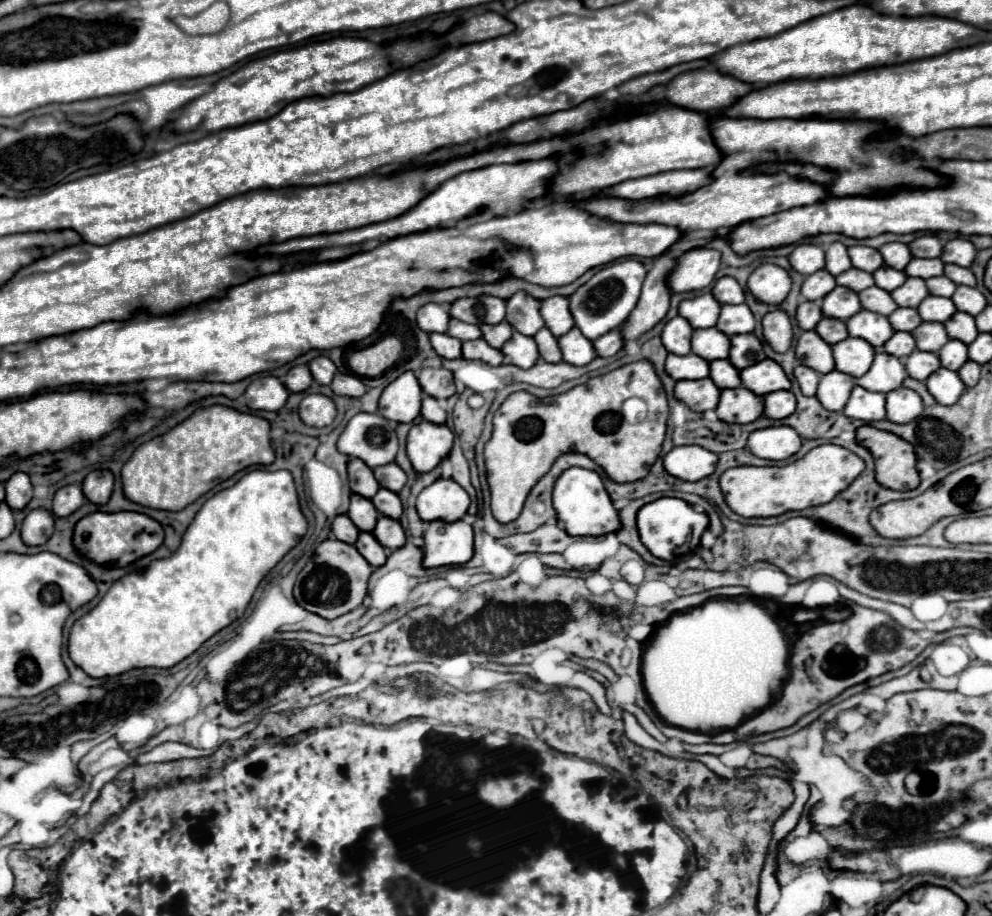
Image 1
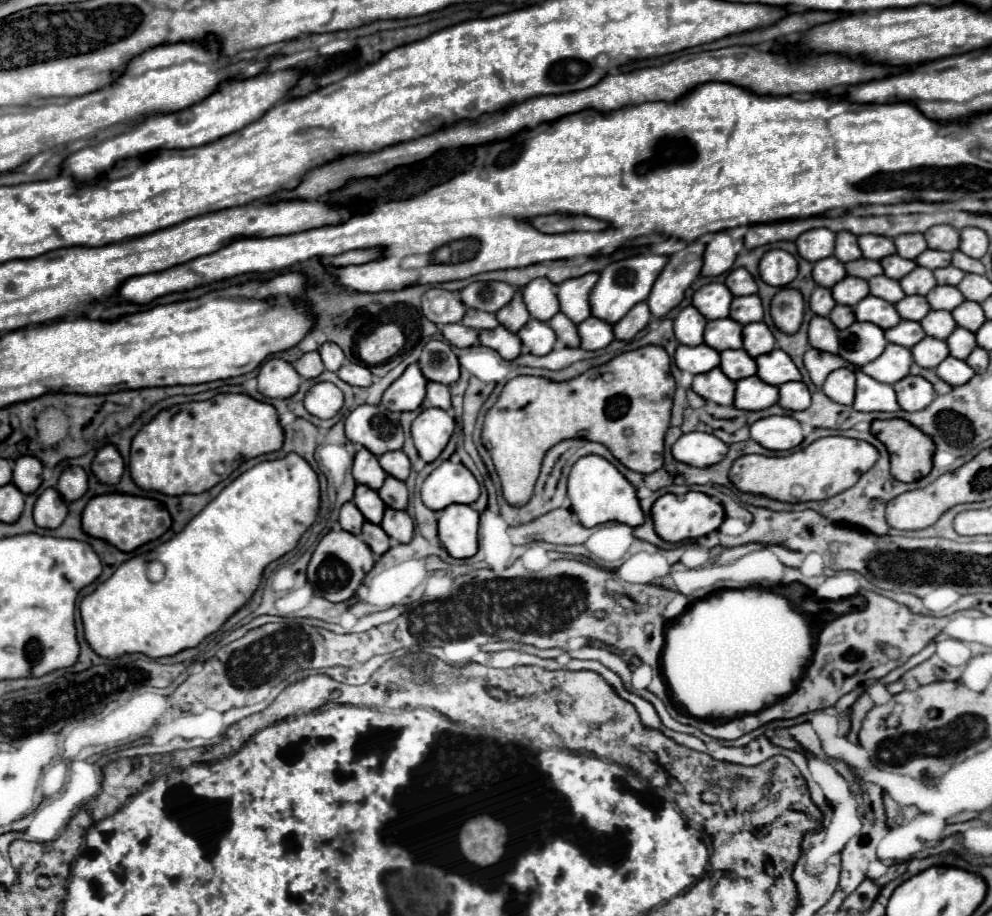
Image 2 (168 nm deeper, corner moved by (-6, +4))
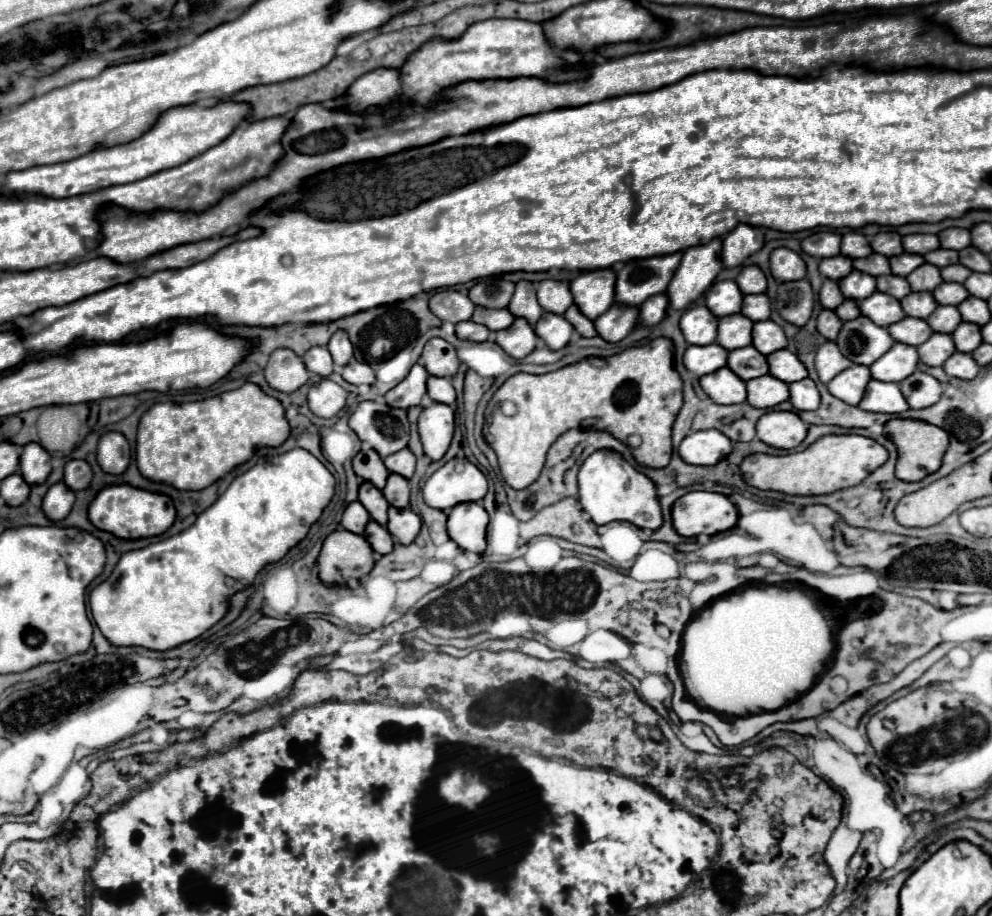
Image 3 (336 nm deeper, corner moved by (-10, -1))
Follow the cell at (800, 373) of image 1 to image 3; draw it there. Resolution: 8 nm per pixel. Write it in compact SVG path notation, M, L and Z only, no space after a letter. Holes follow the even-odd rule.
M825 340L819 350L817 350L817 356L815 356L815 368L817 368L817 374L821 378L823 384L831 382L831 378L835 378L839 372L851 368L853 362L847 360L835 342L831 340Z

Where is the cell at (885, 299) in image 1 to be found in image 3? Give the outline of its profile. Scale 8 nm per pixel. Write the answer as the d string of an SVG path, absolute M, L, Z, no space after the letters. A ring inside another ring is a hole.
M887 274L887 276L877 278L877 290L887 292L887 294L895 296L897 300L901 300L911 292L911 286L909 286L909 282L905 278L899 278L895 274Z

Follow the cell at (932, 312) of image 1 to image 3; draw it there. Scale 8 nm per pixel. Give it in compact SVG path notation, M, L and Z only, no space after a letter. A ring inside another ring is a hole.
M941 282L935 290L933 290L933 296L937 300L937 304L961 304L969 294L965 290L963 284L959 282Z

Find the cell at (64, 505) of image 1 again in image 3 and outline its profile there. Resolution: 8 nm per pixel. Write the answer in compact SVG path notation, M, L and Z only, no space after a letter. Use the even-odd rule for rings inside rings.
M69 460L65 464L65 478L63 478L63 482L75 492L87 488L89 482L91 482L91 466L85 460Z

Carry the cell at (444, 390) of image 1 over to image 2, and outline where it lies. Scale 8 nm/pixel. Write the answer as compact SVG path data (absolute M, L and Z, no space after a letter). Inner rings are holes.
M429 341L417 365L427 381L437 381L443 385L453 385L459 381L457 357L445 341Z

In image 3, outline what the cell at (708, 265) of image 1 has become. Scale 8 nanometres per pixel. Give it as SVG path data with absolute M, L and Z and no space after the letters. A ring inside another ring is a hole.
M739 224L723 238L723 264L727 268L741 266L751 254L761 250L765 244L765 230L749 224Z

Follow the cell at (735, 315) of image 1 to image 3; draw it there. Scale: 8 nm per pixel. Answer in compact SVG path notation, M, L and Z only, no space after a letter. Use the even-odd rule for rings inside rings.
M749 294L743 300L743 316L751 318L753 322L761 322L761 320L769 320L771 316L771 304L767 294Z

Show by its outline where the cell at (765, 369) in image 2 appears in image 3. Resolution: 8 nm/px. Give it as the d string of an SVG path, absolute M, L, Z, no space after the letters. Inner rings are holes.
M787 348L785 350L777 350L775 354L769 354L767 356L767 362L769 362L769 372L791 384L791 382L797 382L797 380L803 380L807 378L807 368L803 366L803 362L793 354L789 352Z

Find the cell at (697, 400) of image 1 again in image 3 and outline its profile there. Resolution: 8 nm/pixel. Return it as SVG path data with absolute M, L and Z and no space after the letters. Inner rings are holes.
M727 366L719 368L717 372L705 374L701 378L701 386L705 394L717 404L739 404L747 398L745 382Z

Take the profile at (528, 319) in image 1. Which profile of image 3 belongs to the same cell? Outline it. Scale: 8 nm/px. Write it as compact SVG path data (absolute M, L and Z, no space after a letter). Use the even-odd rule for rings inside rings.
M543 280L537 284L537 300L543 310L553 314L563 314L573 304L573 294L569 282L563 280Z

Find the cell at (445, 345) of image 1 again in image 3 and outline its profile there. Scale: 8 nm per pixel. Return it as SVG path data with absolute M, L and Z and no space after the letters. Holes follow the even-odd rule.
M471 320L459 322L457 328L455 328L455 332L457 332L457 336L461 340L473 340L473 342L485 342L491 336L491 330L487 330L487 326L471 322Z

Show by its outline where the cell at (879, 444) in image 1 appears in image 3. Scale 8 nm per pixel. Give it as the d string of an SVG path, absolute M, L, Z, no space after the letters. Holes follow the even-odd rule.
M893 418L885 424L885 436L889 436L899 452L897 458L897 478L905 480L905 482L919 482L921 478L925 478L927 474L933 474L935 470L939 470L943 454L949 446L949 436L943 428L939 426L931 426L927 422L919 422L919 420L907 420L907 418Z

